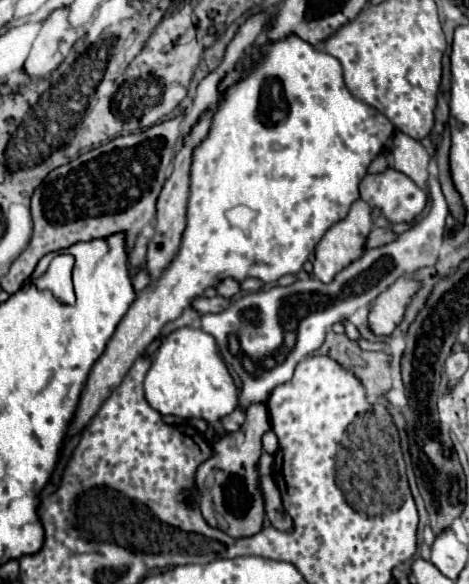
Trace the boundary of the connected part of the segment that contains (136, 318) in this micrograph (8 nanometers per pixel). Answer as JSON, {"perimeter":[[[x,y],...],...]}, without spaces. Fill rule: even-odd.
{"perimeter":[[[291,35],[287,37],[285,41],[277,41],[277,43],[263,43],[261,45],[263,49],[263,59],[237,83],[233,85],[229,91],[227,91],[227,97],[217,105],[217,111],[215,111],[215,117],[213,117],[213,125],[211,125],[211,131],[207,135],[207,139],[203,141],[203,145],[199,145],[199,149],[195,149],[193,153],[193,163],[191,163],[191,195],[189,195],[189,207],[187,207],[187,229],[183,233],[183,241],[181,241],[181,247],[175,255],[175,259],[169,263],[169,267],[163,269],[161,277],[157,281],[153,281],[147,289],[143,289],[139,293],[139,297],[135,299],[135,303],[131,305],[131,309],[127,311],[127,315],[121,319],[121,323],[117,325],[117,331],[113,333],[113,337],[109,339],[107,343],[107,349],[105,353],[97,359],[97,363],[93,365],[91,373],[89,373],[89,379],[85,383],[85,389],[83,389],[83,395],[81,395],[81,401],[79,401],[79,407],[77,407],[77,413],[75,413],[75,419],[71,423],[71,429],[69,429],[69,435],[77,433],[79,429],[83,429],[91,417],[99,411],[99,405],[111,395],[111,389],[115,389],[123,377],[127,375],[127,371],[131,369],[131,365],[135,363],[135,359],[139,355],[145,353],[145,349],[153,343],[153,339],[159,335],[161,327],[167,325],[169,321],[175,321],[177,317],[181,317],[183,309],[187,309],[197,297],[203,297],[205,289],[207,287],[217,287],[219,283],[217,281],[223,281],[227,277],[233,277],[237,281],[243,281],[247,277],[259,277],[263,279],[265,283],[275,283],[279,277],[287,275],[287,273],[297,273],[301,271],[303,263],[309,259],[309,255],[313,253],[313,249],[317,247],[317,243],[321,241],[321,237],[327,233],[327,229],[339,221],[343,221],[351,209],[351,205],[359,199],[359,183],[361,179],[367,175],[367,169],[371,165],[371,161],[383,151],[383,145],[389,143],[391,139],[391,133],[393,133],[393,123],[383,115],[379,113],[377,109],[373,109],[371,105],[359,101],[357,97],[353,97],[349,93],[349,89],[345,87],[345,81],[343,81],[343,69],[339,65],[339,61],[335,61],[335,57],[327,55],[327,53],[321,53],[319,49],[311,47],[309,43],[301,41],[299,37]],[[235,205],[247,205],[251,209],[257,211],[257,217],[251,225],[251,235],[249,239],[237,239],[237,229],[231,229],[231,233],[227,231],[225,233],[225,211],[235,207]]]}

